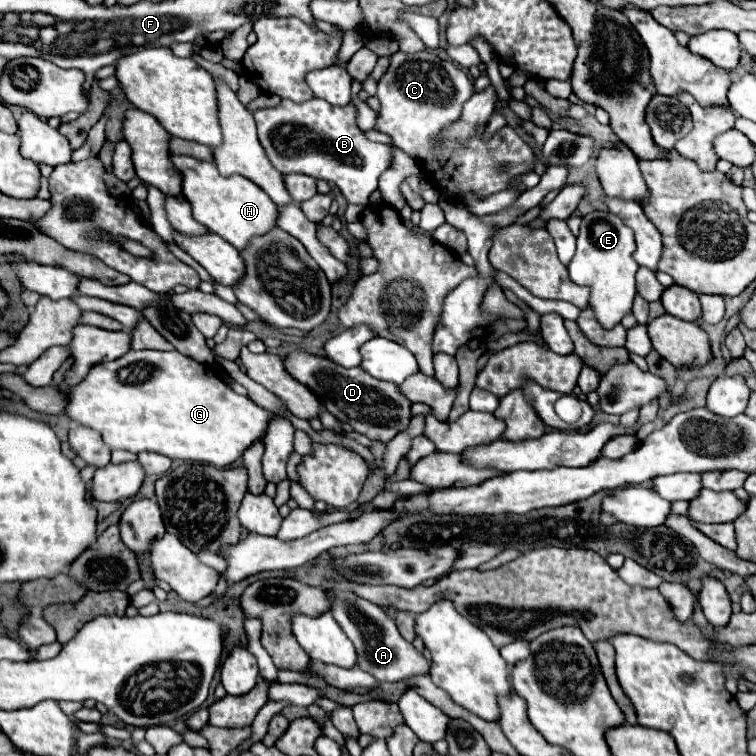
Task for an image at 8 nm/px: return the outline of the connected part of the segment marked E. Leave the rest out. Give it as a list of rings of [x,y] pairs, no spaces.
[[[594,210],[582,218],[578,248],[568,264],[568,272],[572,282],[590,286],[590,308],[594,308],[596,318],[604,328],[612,328],[626,312],[632,310],[632,300],[636,294],[634,274],[638,270],[638,264],[632,258],[634,248],[634,232],[612,212]]]

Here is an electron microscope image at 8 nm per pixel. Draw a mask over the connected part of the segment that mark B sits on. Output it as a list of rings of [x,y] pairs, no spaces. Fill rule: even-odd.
[[[310,98],[300,104],[282,100],[278,106],[254,110],[258,140],[278,172],[300,172],[312,178],[334,182],[350,204],[368,204],[370,192],[378,188],[380,174],[392,168],[394,158],[392,146],[370,142],[366,138],[366,134],[356,124],[356,116],[356,106],[348,104],[344,108],[338,108],[322,98]],[[302,128],[314,136],[292,136],[304,134]]]

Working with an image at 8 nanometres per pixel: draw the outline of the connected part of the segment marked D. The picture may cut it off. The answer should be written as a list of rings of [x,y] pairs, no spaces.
[[[292,352],[286,356],[284,366],[292,378],[308,386],[322,406],[334,414],[340,422],[350,424],[358,434],[368,436],[370,440],[390,442],[398,432],[406,430],[410,424],[410,400],[400,392],[400,386],[394,382],[384,382],[362,372],[362,368],[342,368],[322,356],[312,356],[306,352]]]

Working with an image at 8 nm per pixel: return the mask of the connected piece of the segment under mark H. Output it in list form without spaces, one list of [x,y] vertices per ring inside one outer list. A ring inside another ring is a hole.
[[[172,156],[174,166],[182,172],[182,194],[192,204],[194,218],[202,222],[210,232],[230,242],[236,250],[248,248],[252,238],[258,238],[276,228],[280,208],[270,196],[244,176],[220,176],[216,164],[202,164],[188,156]]]

